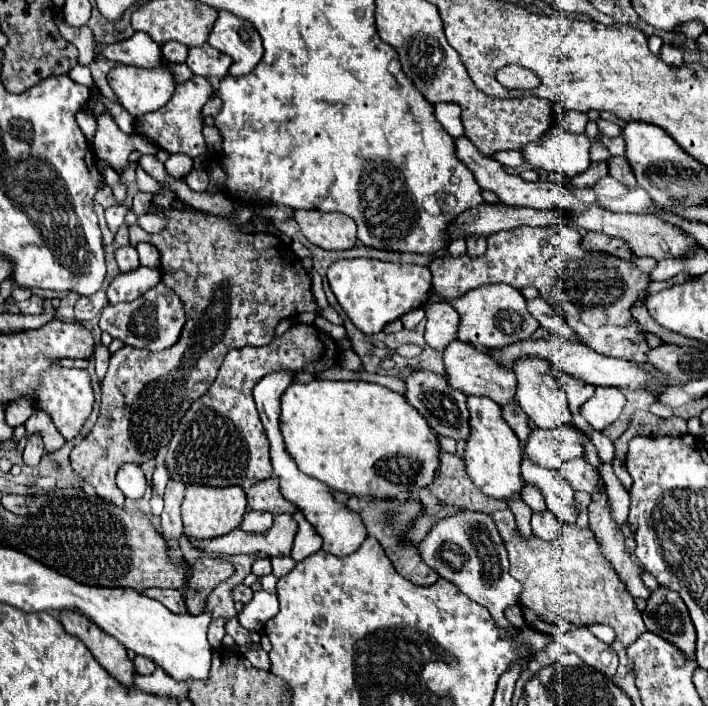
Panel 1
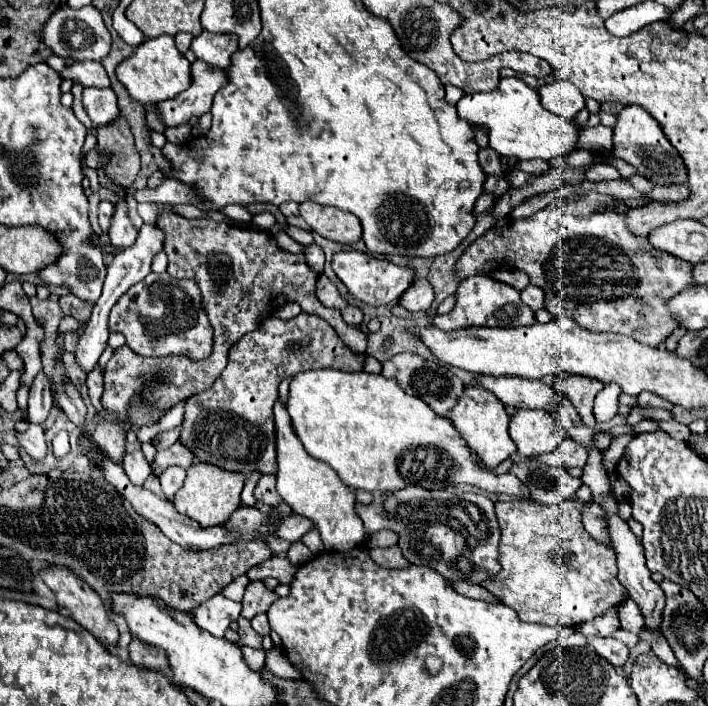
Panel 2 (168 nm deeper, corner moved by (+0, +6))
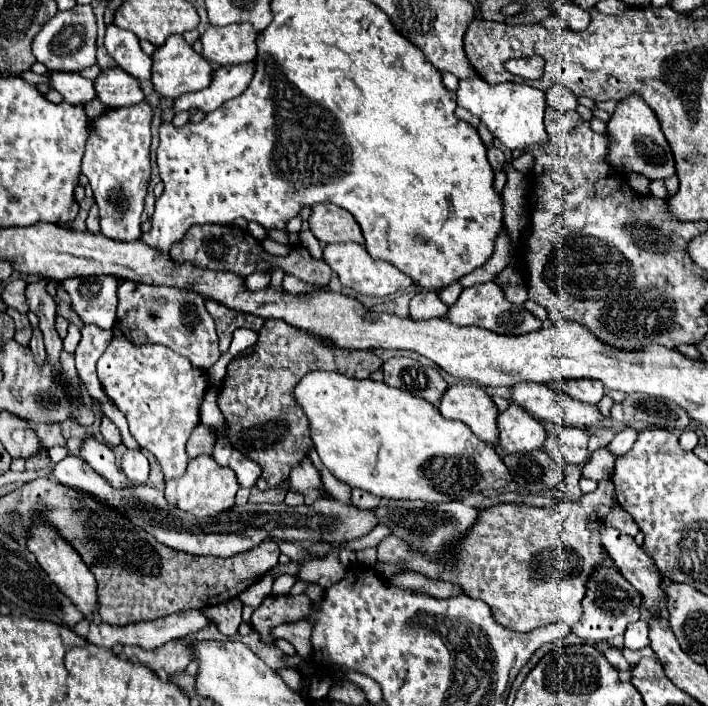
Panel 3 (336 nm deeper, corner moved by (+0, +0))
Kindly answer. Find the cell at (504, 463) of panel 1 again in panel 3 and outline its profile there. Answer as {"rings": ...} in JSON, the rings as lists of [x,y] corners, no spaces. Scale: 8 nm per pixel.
{"rings":[[[475,384],[449,386],[439,402],[439,412],[449,420],[465,422],[477,438],[497,446],[497,408]]]}

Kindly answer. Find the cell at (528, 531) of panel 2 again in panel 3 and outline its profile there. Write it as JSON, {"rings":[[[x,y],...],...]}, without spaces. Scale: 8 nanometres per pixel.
{"rings":[[[601,480],[597,490],[585,494],[579,502],[569,502],[569,504],[559,502],[549,508],[535,508],[527,504],[497,504],[481,510],[471,530],[453,548],[449,564],[433,560],[431,556],[425,556],[419,550],[413,550],[403,538],[397,536],[387,536],[379,542],[377,546],[379,562],[401,564],[405,566],[405,570],[421,572],[427,578],[445,580],[459,586],[465,596],[483,600],[491,608],[493,618],[501,626],[515,632],[529,632],[539,626],[547,626],[551,622],[565,622],[573,626],[577,618],[581,618],[581,598],[585,596],[585,578],[589,578],[593,564],[603,562],[607,558],[601,546],[591,542],[591,532],[587,526],[587,518],[595,512],[599,504],[605,506],[617,504],[615,488],[611,480]]]}

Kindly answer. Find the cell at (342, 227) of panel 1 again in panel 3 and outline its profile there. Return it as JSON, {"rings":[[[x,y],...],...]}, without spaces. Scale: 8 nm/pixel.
{"rings":[[[315,204],[309,218],[309,228],[321,244],[357,242],[363,244],[363,234],[357,220],[335,204]]]}

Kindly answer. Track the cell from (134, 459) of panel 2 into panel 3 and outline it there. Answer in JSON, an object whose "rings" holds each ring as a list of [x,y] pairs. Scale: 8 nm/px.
{"rings":[[[127,450],[121,458],[121,470],[131,482],[145,484],[149,476],[149,462],[139,450]]]}

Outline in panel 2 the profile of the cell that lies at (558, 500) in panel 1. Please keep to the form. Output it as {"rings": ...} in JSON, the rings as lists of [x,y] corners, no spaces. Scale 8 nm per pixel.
{"rings":[[[581,504],[581,520],[585,530],[599,542],[609,544],[609,540],[605,540],[605,528],[601,528],[601,508],[597,508],[597,504]]]}

